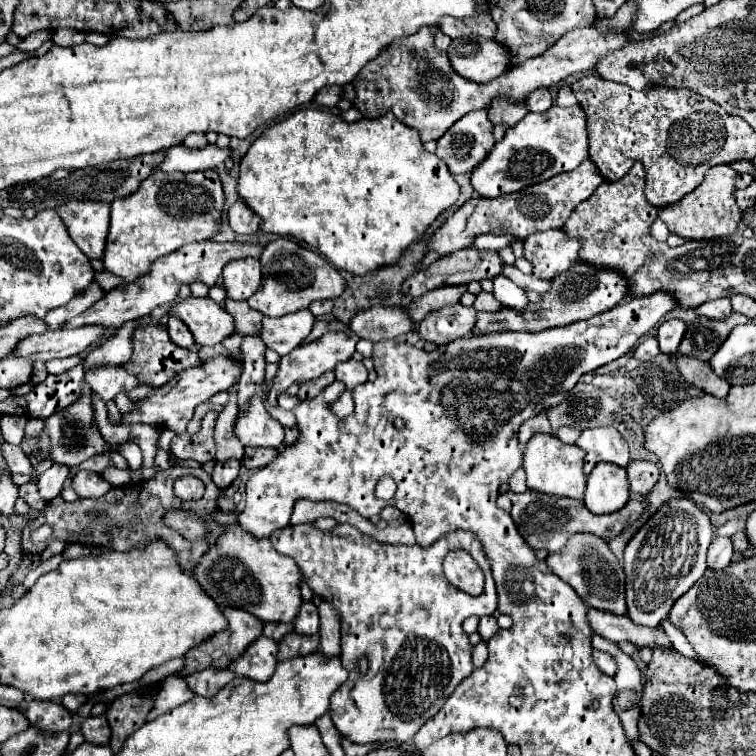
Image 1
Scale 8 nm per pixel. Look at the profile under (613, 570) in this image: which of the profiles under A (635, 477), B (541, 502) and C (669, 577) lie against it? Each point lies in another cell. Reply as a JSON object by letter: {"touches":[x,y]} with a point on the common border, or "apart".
{"A":"apart","B":{"touches":[578,533]},"C":{"touches":[625,589]}}

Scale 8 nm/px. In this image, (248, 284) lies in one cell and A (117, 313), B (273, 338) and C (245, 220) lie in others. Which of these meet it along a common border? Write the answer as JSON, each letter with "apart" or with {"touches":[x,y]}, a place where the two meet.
{"A":{"touches":[237,259]},"B":"apart","C":"apart"}

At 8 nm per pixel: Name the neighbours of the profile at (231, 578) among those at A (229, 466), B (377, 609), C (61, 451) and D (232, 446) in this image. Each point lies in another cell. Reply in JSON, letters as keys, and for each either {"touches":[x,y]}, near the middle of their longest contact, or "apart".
{"A":"apart","B":{"touches":[287,555]},"C":"apart","D":"apart"}

